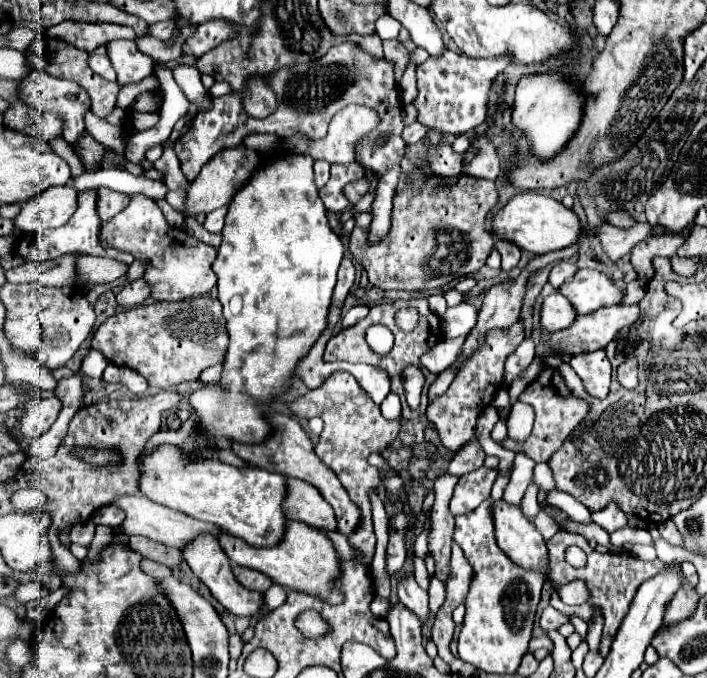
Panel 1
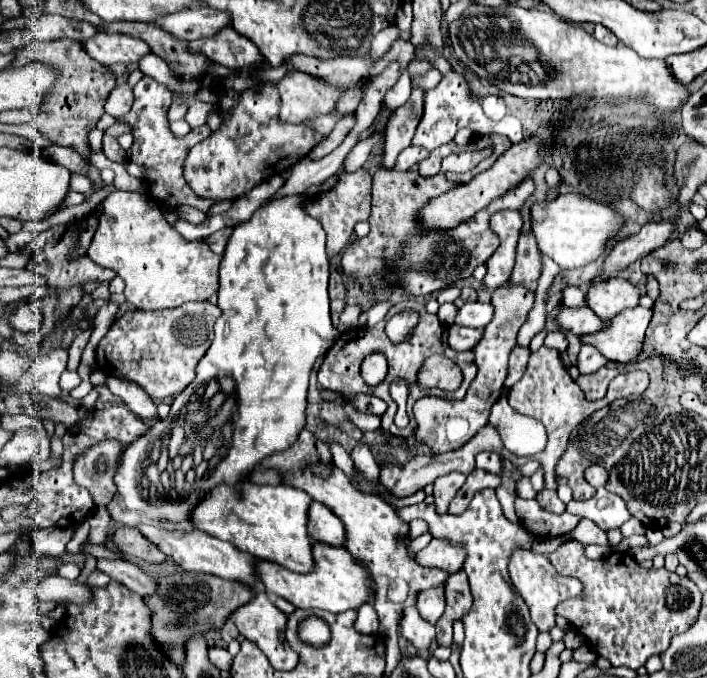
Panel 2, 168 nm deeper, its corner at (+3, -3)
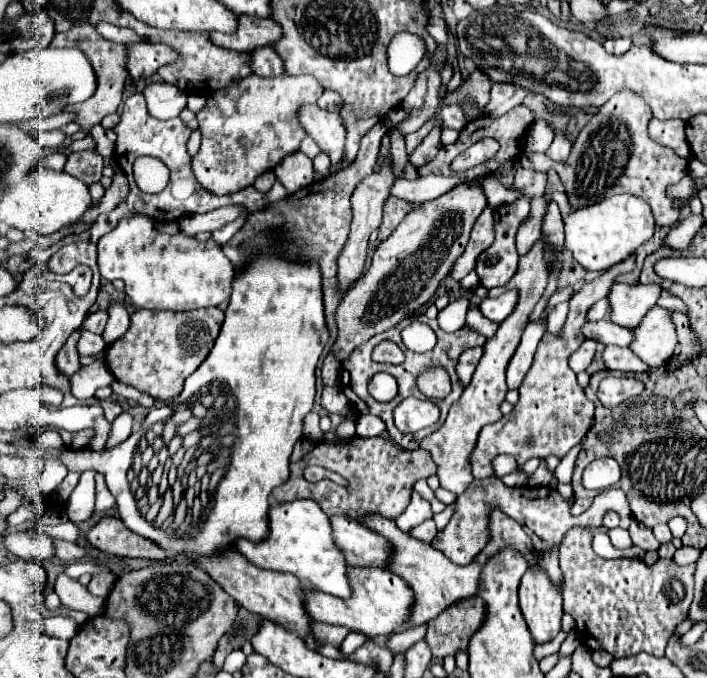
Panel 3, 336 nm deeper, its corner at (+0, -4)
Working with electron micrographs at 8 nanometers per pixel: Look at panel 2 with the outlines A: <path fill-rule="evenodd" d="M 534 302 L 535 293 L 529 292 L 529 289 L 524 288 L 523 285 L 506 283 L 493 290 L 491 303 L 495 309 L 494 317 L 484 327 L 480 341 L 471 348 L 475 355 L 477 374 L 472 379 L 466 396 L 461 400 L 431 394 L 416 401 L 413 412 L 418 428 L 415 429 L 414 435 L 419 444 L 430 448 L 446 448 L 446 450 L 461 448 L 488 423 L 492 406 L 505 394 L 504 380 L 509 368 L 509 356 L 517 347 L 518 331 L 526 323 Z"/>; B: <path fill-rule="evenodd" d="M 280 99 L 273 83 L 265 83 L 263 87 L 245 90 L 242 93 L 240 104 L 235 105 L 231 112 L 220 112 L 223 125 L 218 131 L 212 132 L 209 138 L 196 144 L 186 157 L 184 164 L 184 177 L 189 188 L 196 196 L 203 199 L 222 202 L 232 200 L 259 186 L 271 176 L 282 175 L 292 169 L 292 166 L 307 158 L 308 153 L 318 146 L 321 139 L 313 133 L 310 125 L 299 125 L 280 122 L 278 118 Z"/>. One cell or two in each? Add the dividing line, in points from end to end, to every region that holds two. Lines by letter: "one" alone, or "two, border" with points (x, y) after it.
A: one
B: one

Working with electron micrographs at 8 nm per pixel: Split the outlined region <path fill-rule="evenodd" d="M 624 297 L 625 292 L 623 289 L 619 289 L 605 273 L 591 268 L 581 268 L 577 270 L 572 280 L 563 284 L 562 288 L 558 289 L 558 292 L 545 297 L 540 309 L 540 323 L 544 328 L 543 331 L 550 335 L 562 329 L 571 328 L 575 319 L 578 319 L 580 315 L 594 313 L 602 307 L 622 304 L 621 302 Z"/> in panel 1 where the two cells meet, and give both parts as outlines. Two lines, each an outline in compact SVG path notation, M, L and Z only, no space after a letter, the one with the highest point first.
M594 269L577 270L572 280L558 289L567 297L580 315L594 313L606 306L620 305L625 297L623 289L607 277L602 271Z
M561 292L545 297L540 314L540 323L547 335L571 328L575 319L580 317L580 314L574 309L574 305Z

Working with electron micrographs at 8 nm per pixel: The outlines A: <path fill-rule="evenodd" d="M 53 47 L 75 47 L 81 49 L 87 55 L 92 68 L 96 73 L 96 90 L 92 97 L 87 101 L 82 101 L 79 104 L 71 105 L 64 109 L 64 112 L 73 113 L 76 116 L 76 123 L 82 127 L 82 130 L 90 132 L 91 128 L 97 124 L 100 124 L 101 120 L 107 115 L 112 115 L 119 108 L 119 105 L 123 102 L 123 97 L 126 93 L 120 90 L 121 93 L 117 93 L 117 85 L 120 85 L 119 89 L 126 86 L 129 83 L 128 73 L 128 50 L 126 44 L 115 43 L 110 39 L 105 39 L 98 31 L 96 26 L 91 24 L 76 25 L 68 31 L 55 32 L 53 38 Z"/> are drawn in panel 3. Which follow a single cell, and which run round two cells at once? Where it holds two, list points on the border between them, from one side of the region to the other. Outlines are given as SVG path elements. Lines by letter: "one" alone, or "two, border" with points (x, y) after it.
A: one

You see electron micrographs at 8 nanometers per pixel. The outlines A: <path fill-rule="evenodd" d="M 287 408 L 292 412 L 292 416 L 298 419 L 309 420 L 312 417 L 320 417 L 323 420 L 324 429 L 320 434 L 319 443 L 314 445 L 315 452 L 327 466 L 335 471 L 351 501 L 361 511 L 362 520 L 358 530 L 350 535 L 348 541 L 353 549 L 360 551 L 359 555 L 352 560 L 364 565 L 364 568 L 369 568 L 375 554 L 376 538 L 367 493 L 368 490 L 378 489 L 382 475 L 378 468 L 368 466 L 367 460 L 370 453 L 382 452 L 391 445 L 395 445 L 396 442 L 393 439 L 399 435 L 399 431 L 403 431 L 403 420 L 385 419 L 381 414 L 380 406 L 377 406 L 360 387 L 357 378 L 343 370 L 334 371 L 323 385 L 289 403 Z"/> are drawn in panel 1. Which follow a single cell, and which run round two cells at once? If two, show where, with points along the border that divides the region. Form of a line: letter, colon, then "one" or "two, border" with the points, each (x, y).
A: one

